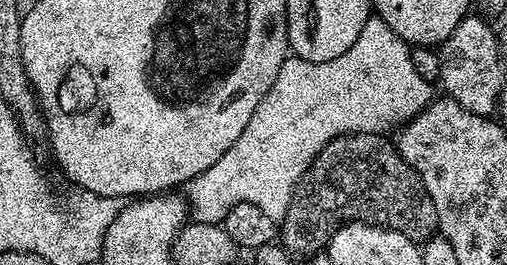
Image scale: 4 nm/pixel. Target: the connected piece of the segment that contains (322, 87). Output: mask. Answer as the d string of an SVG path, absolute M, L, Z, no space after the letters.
M372 17L365 21L357 41L341 53L341 57L333 57L333 61L305 61L289 57L281 65L281 73L277 73L277 81L273 81L273 89L261 97L261 105L249 117L249 125L245 125L245 133L233 141L233 145L217 161L217 165L209 165L205 173L193 177L185 187L185 202L189 215L196 223L218 223L229 213L229 209L238 203L252 203L257 209L269 213L276 221L282 220L289 209L291 194L295 191L300 178L307 172L309 165L321 149L331 143L337 136L361 134L382 136L390 127L402 128L417 113L421 113L433 98L433 84L425 81L413 70L411 47L404 39L397 37L385 21Z

